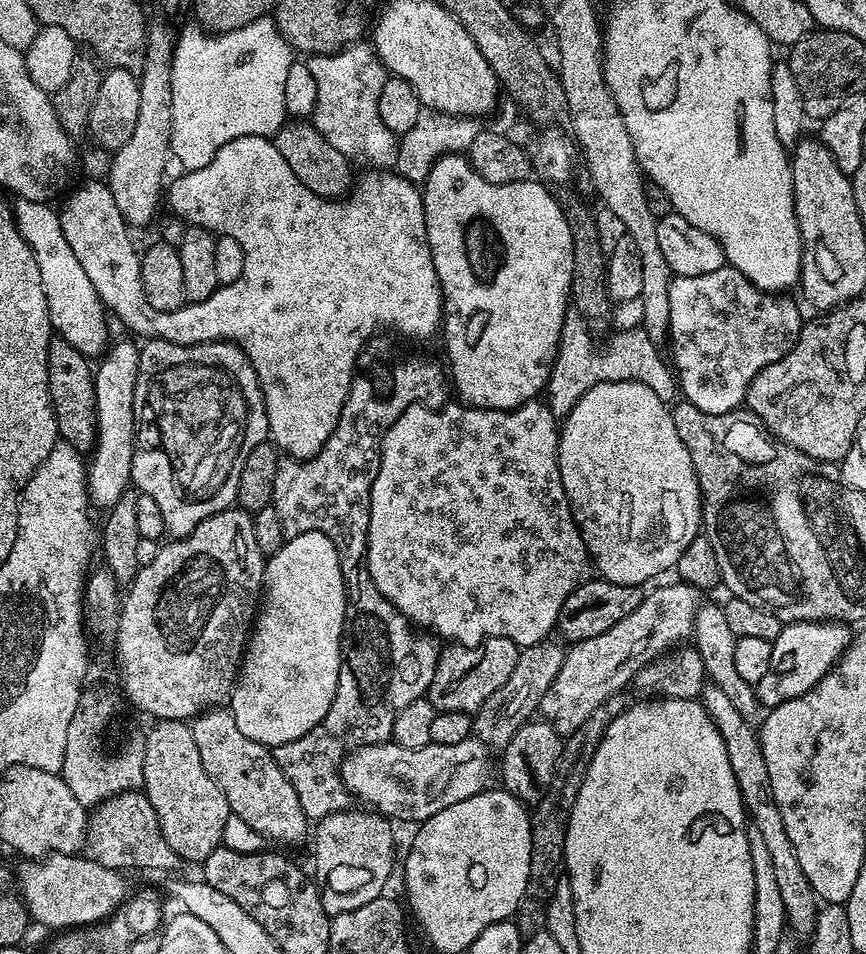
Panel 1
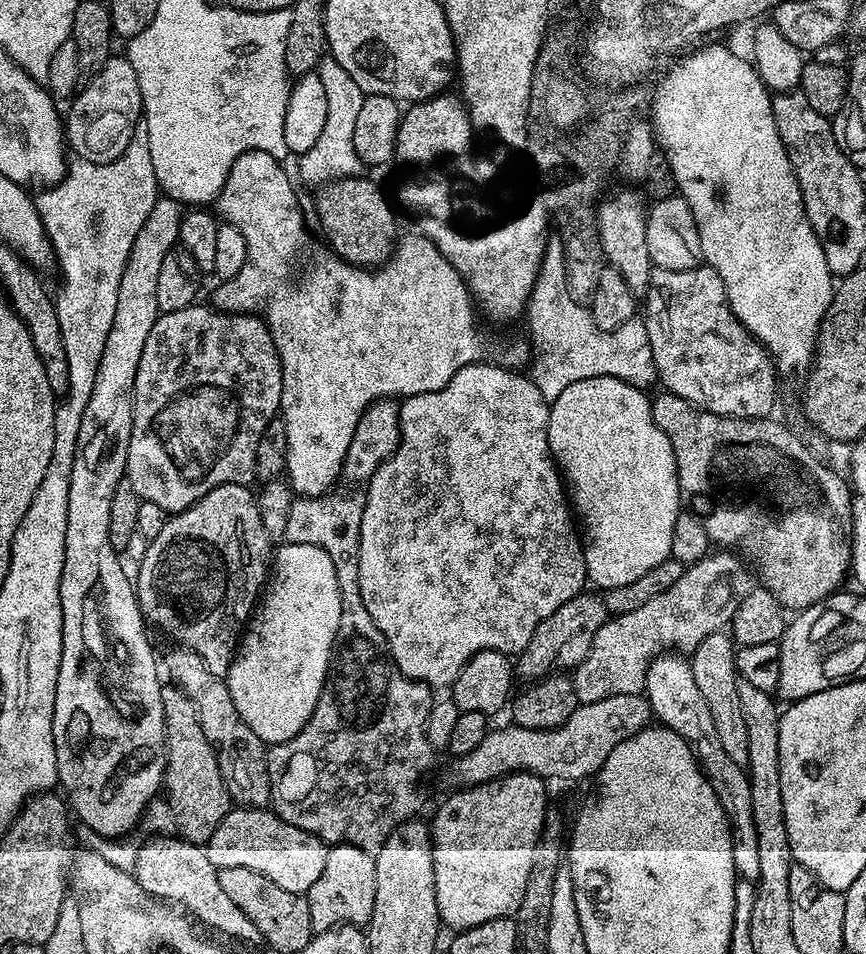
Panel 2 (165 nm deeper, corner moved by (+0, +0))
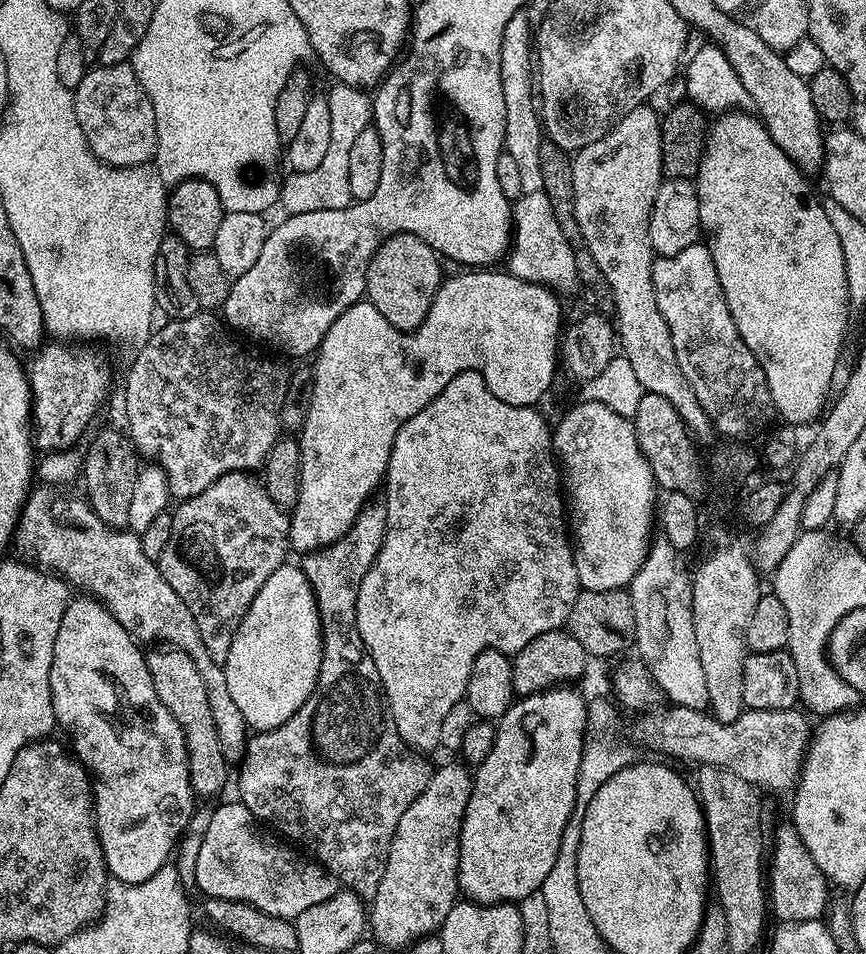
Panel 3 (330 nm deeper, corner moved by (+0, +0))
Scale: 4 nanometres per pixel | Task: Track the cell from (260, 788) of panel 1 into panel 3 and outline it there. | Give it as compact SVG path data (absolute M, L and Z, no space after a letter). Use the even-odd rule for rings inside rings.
M36 486L33 487L32 491L28 493L28 501L24 503L24 507L20 509L20 522L16 525L16 530L14 533L14 548L17 548L20 553L23 554L25 557L36 555L35 563L39 565L39 567L63 578L73 589L76 588L85 588L85 593L91 594L95 599L99 600L101 604L105 604L105 606L110 610L110 614L114 614L114 618L118 618L118 622L122 622L122 626L125 628L125 630L128 631L132 635L133 638L135 638L137 641L145 642L144 640L156 640L152 642L159 642L161 645L164 646L171 646L173 648L180 648L182 651L186 653L186 655L192 659L194 662L194 666L198 666L198 674L202 674L202 682L206 682L206 698L210 698L210 714L214 717L214 726L218 730L218 742L220 745L222 745L222 754L227 758L230 762L239 762L244 759L244 750L248 747L248 738L250 735L250 729L246 721L242 718L241 712L238 711L238 705L234 703L234 697L230 695L230 689L226 687L226 674L224 673L224 665L219 664L218 662L214 662L214 658L210 658L210 650L206 650L206 642L202 642L202 634L198 634L198 622L194 622L194 614L190 614L190 606L186 606L186 602L182 602L182 598L178 598L178 594L174 594L174 589L170 587L170 582L166 582L166 578L162 575L160 572L160 565L155 560L151 560L150 558L146 558L146 554L142 554L142 542L140 541L139 535L135 534L135 532L131 532L129 530L125 530L122 528L111 528L110 526L106 526L106 522L102 522L102 518L98 518L98 514L94 514L94 510L89 506L87 499L80 498L80 500L67 500L64 496L59 496L57 489L52 486Z

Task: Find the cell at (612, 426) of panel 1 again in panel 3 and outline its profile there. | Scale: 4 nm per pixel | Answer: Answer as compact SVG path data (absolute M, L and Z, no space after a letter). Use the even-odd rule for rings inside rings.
M581 399L579 403L580 404L574 405L557 424L554 424L554 431L552 433L554 455L562 473L562 488L566 493L566 508L570 513L570 536L574 541L578 582L580 583L581 589L586 592L593 592L594 590L614 590L615 588L624 590L632 583L634 574L642 566L642 562L648 557L650 547L648 535L652 532L652 526L654 530L654 517L658 512L658 489L656 487L656 479L650 470L650 462L646 462L646 458L638 446L636 428L629 417L618 414L613 408L607 408L607 406L599 404L598 402L590 402L589 400Z

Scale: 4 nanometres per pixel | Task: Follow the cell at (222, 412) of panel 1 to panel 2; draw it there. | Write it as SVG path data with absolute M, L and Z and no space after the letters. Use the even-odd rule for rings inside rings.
M200 302L193 303L190 308L174 310L173 312L160 312L157 320L151 321L152 329L148 337L143 337L138 348L136 361L136 376L131 380L132 386L132 433L130 434L130 450L128 451L128 471L126 478L130 486L140 495L141 500L154 502L154 506L162 506L162 510L175 514L186 510L198 498L210 494L223 484L251 485L256 480L256 467L254 454L258 454L258 442L271 420L277 419L282 398L282 362L278 358L278 350L274 346L272 333L268 325L256 314L237 314L222 312L215 307L203 308Z

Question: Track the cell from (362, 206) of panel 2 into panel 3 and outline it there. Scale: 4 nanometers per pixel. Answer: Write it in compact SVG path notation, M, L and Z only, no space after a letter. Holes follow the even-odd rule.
M409 232L388 236L380 243L364 275L364 291L367 303L373 304L400 332L411 332L426 318L434 302L434 294L440 289L441 257L422 238Z

